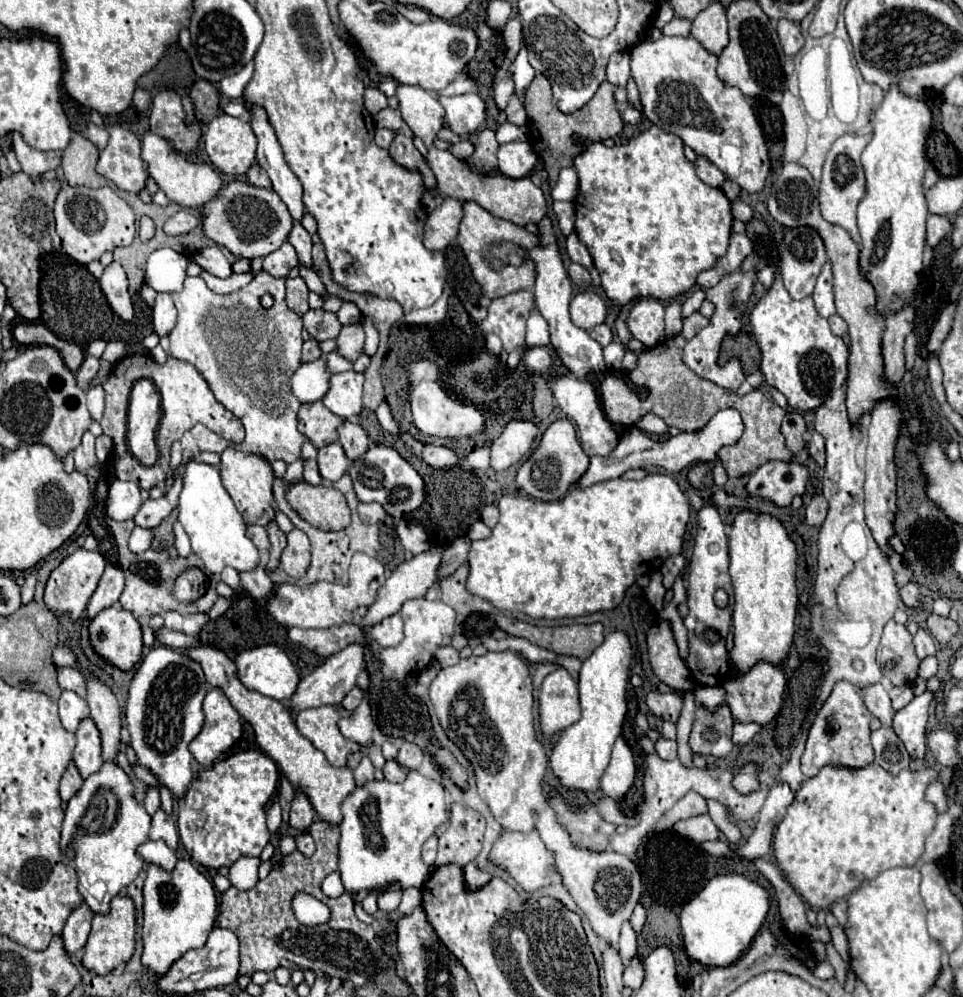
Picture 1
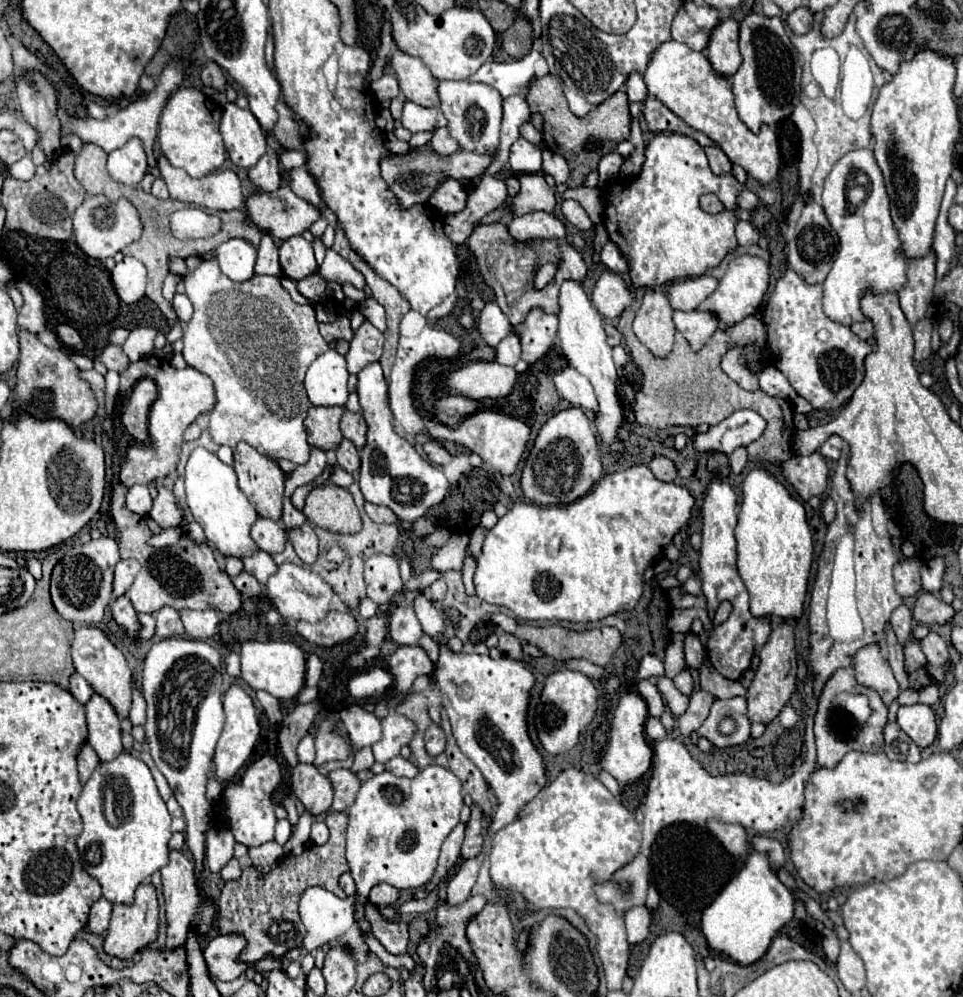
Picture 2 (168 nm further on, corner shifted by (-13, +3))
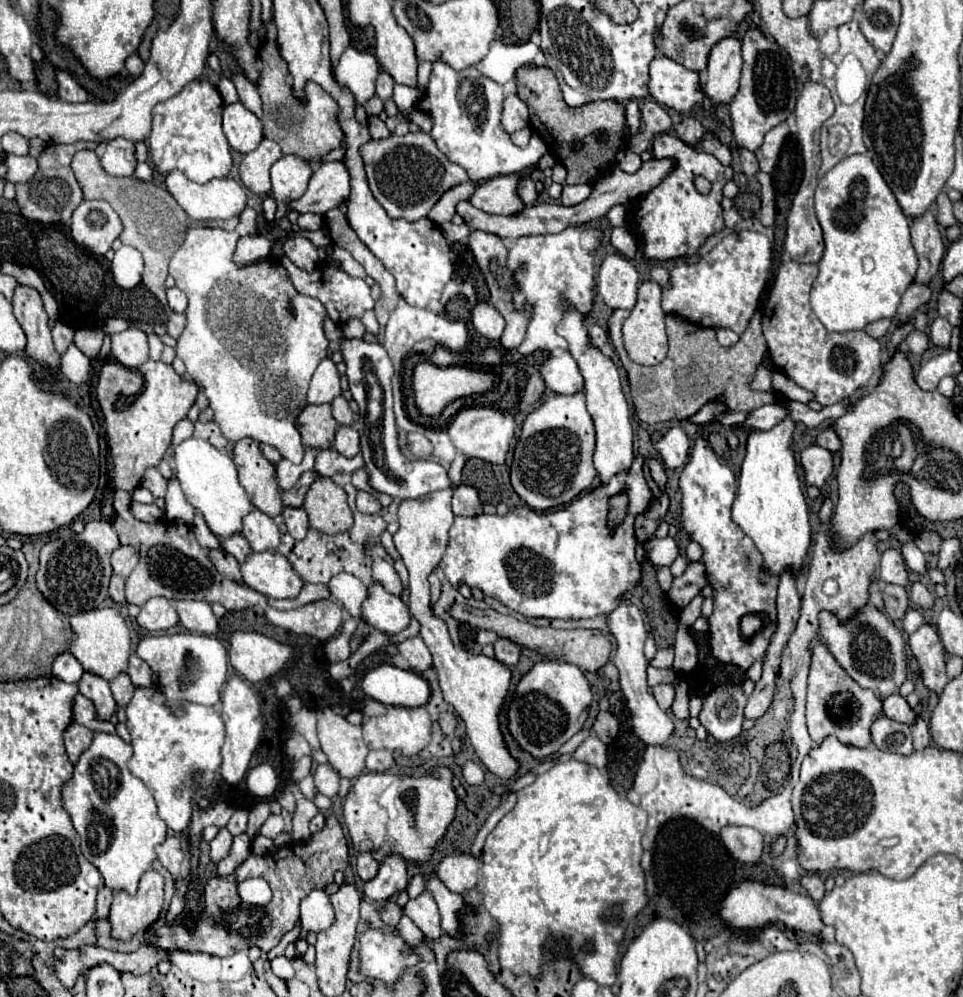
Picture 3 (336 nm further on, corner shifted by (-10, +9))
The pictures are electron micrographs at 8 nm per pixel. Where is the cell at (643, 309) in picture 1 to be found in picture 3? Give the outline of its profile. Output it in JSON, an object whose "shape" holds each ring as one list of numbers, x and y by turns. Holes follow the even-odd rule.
{"shape":[[654,280,642,282,638,288,638,302,622,326,624,348,630,356,630,360,634,360,636,364,642,364,642,366,660,364,668,352,668,340,666,340,666,328,664,328,666,314,660,308,660,294,662,294,662,288,658,286,658,282,654,282]]}

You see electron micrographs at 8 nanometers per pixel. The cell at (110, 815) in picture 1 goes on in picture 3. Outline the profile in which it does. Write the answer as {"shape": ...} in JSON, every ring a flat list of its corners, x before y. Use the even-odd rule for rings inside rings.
{"shape":[[96,732,90,748,82,752,78,762,74,764,72,778,62,788,62,802,64,810,70,814,76,832,82,838,82,854,100,870,106,886,112,890,126,890,128,894,134,894,138,890,140,876,152,868,152,862,156,860,154,848,166,838,168,826,158,816,158,806,150,788,140,778,130,774,130,756,132,746,126,744,118,734]]}

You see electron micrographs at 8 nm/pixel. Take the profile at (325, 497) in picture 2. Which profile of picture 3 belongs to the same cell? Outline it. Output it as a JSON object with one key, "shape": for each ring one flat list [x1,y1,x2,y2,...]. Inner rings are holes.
{"shape":[[320,476,304,498,304,510,310,518,310,528,324,534,340,534,352,526,352,510,346,502,346,492,332,482,332,478]]}

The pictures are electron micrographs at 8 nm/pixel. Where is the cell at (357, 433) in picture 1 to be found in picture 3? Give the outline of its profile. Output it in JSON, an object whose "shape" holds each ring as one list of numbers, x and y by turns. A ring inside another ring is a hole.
{"shape":[[338,396,332,400,332,416,340,426,350,426,354,422,354,414,352,414,348,402,344,400,344,396]]}

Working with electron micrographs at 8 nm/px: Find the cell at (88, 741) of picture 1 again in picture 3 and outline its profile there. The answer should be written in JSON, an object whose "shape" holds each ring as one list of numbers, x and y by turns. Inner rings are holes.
{"shape":[[84,672,82,680,78,682,78,688,86,698,90,698,94,702,98,718,110,720,110,716,116,710,116,702,114,702,114,696,110,692,108,680,102,680,102,676,94,676,90,672]]}

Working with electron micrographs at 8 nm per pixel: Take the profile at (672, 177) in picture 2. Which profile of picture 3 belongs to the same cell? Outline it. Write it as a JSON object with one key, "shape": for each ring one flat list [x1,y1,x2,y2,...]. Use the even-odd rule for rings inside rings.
{"shape":[[660,134,654,140,652,146,654,158,672,158,676,160,676,170,668,174,668,178,662,180,662,184,646,194,642,198,642,204,634,206,634,214,628,214,628,230,640,238,644,258,648,260,672,260,678,256,692,256,704,240,720,232,724,228,724,218,722,218,722,186,732,180,734,172,730,166,720,164,714,156,696,152,692,146,684,144,680,138,672,134],[694,176,704,176,710,180,712,190,708,194,700,194,694,188]]}

